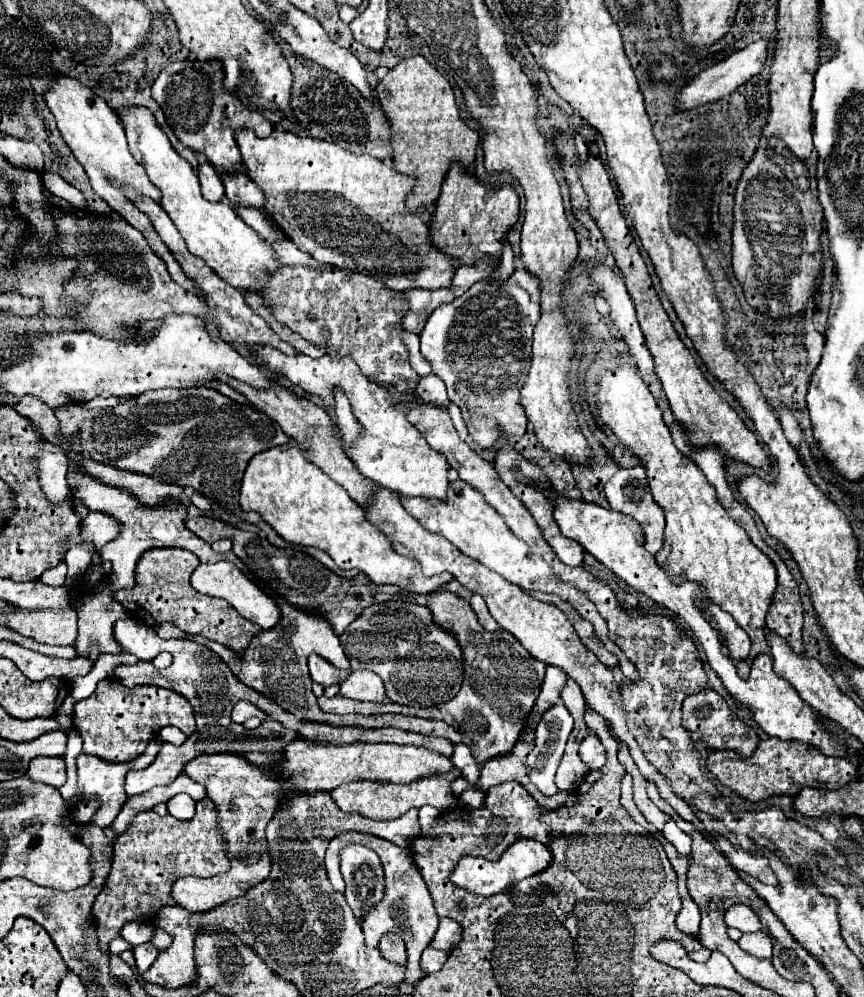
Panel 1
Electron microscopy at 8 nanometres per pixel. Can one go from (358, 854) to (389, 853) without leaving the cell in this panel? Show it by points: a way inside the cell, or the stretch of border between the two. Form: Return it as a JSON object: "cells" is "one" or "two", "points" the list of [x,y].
{"cells":"two","points":[[360,845],[365,845],[378,854],[385,871],[384,898],[377,906],[370,909],[364,920],[360,921]]}

